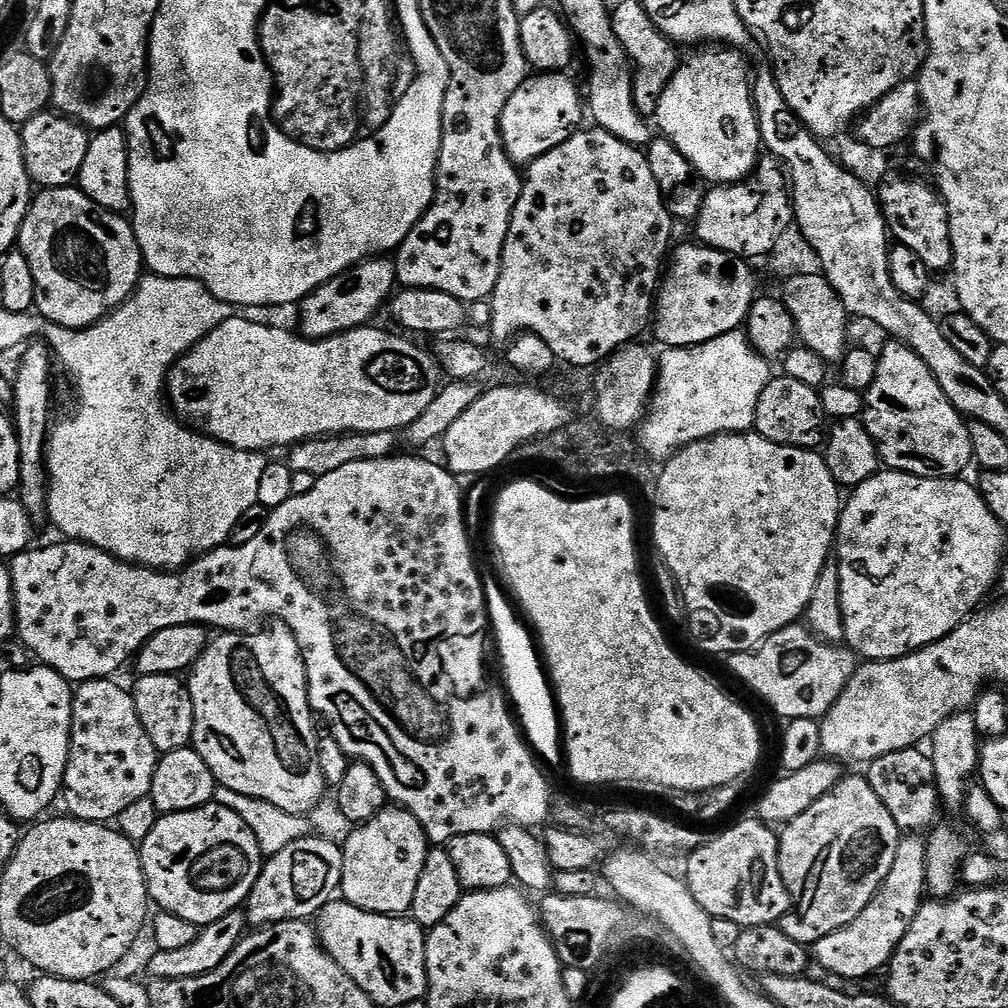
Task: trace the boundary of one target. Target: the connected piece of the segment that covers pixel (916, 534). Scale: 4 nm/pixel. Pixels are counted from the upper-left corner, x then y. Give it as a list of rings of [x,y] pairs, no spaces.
[[[881,470],[875,476],[862,482],[857,488],[851,489],[852,496],[843,501],[840,509],[840,522],[836,525],[836,539],[834,541],[834,563],[840,575],[840,601],[842,602],[842,622],[844,623],[843,643],[861,661],[897,660],[909,656],[919,648],[930,646],[946,634],[950,634],[963,620],[967,620],[973,612],[985,603],[984,595],[991,590],[1000,574],[1000,563],[1004,560],[1004,536],[1006,530],[990,514],[990,506],[980,496],[980,489],[975,483],[967,484],[964,478],[922,478],[905,472]]]

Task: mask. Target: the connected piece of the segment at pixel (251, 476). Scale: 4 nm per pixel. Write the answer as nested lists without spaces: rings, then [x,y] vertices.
[[[148,274],[141,279],[140,284],[133,292],[130,299],[125,304],[121,304],[119,308],[116,308],[111,315],[104,317],[97,324],[92,324],[89,328],[74,329],[74,328],[58,328],[53,327],[51,329],[53,340],[50,340],[50,347],[54,353],[55,359],[65,368],[66,371],[72,375],[72,384],[76,387],[76,409],[73,410],[72,416],[68,416],[60,425],[57,423],[55,427],[51,429],[50,439],[48,447],[46,449],[46,463],[48,465],[48,514],[47,519],[52,520],[52,524],[61,532],[61,537],[77,542],[83,542],[86,544],[92,544],[96,548],[100,548],[103,552],[108,552],[111,556],[116,557],[118,560],[124,561],[125,564],[140,564],[144,568],[155,568],[157,570],[179,570],[184,567],[185,564],[191,564],[193,560],[198,556],[203,556],[205,552],[213,552],[215,548],[223,548],[232,539],[232,531],[234,526],[238,522],[238,518],[242,518],[242,514],[246,514],[246,510],[250,510],[257,504],[258,498],[258,485],[262,478],[262,470],[266,470],[266,466],[270,463],[269,457],[262,452],[243,452],[237,448],[232,448],[229,444],[219,444],[218,441],[212,439],[211,436],[205,436],[203,432],[197,432],[196,429],[188,427],[187,424],[181,422],[170,411],[169,401],[166,399],[166,385],[168,382],[168,373],[171,372],[176,361],[182,359],[184,355],[191,350],[194,345],[198,344],[200,340],[206,338],[212,331],[218,326],[222,326],[222,322],[226,322],[234,314],[233,305],[222,302],[216,299],[214,294],[210,294],[208,287],[202,282],[197,280],[183,280],[182,278],[166,278],[165,276],[157,276],[155,274]]]

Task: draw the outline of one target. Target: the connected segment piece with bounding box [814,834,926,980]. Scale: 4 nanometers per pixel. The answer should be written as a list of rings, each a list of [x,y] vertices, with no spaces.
[[[908,834],[901,839],[898,854],[894,854],[894,866],[890,866],[890,874],[886,874],[874,898],[870,898],[854,922],[842,926],[834,934],[826,934],[826,938],[814,945],[815,963],[817,960],[830,975],[841,976],[844,980],[860,980],[875,972],[883,973],[891,965],[898,942],[906,938],[906,930],[910,930],[914,914],[918,914],[920,905],[926,899],[924,845],[925,841],[916,834]]]

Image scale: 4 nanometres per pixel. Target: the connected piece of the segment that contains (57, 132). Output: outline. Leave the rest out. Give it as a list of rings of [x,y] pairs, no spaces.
[[[41,114],[23,125],[24,161],[33,185],[45,188],[70,188],[79,181],[88,157],[89,129],[60,114]]]

